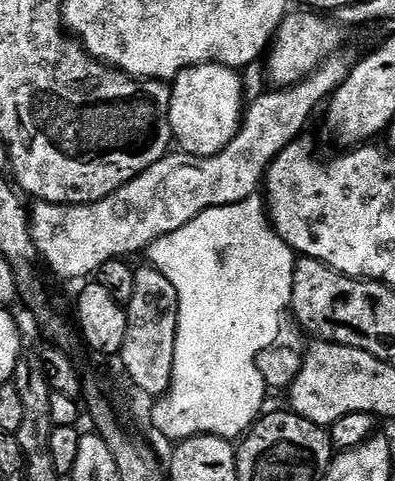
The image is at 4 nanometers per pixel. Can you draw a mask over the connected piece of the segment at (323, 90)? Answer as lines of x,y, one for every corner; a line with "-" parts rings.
343,56
329,57
304,81
297,85
276,87
265,91
261,97
255,98
247,106
243,114
243,125
240,132
230,144
213,157
195,157
183,151
169,152
154,167
142,171
131,183
124,185
114,195
106,195
98,203
89,205
55,205
45,201
36,201
30,209
30,224
32,238
36,244
37,254
44,257
43,264
53,269
60,277
88,277
99,274
102,263
131,258
131,253
143,254
149,245
158,238
178,231
178,227
186,227
202,211
233,205
253,196
261,188
264,175
272,166
272,161
290,143
301,140
304,128
316,108
323,106
332,94
348,77
349,62
343,61

